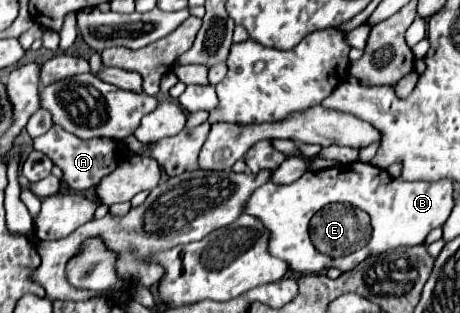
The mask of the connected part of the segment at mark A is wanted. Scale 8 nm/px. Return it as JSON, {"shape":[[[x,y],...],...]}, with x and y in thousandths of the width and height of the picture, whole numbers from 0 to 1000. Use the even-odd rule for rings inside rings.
{"shape":[[[113,403],[96,435],[74,447],[74,479],[87,479],[117,518],[117,530],[135,543],[135,581],[148,594],[148,607],[187,613],[257,530],[252,460],[257,454],[243,447],[165,447],[165,435],[157,435],[152,422]]]}

